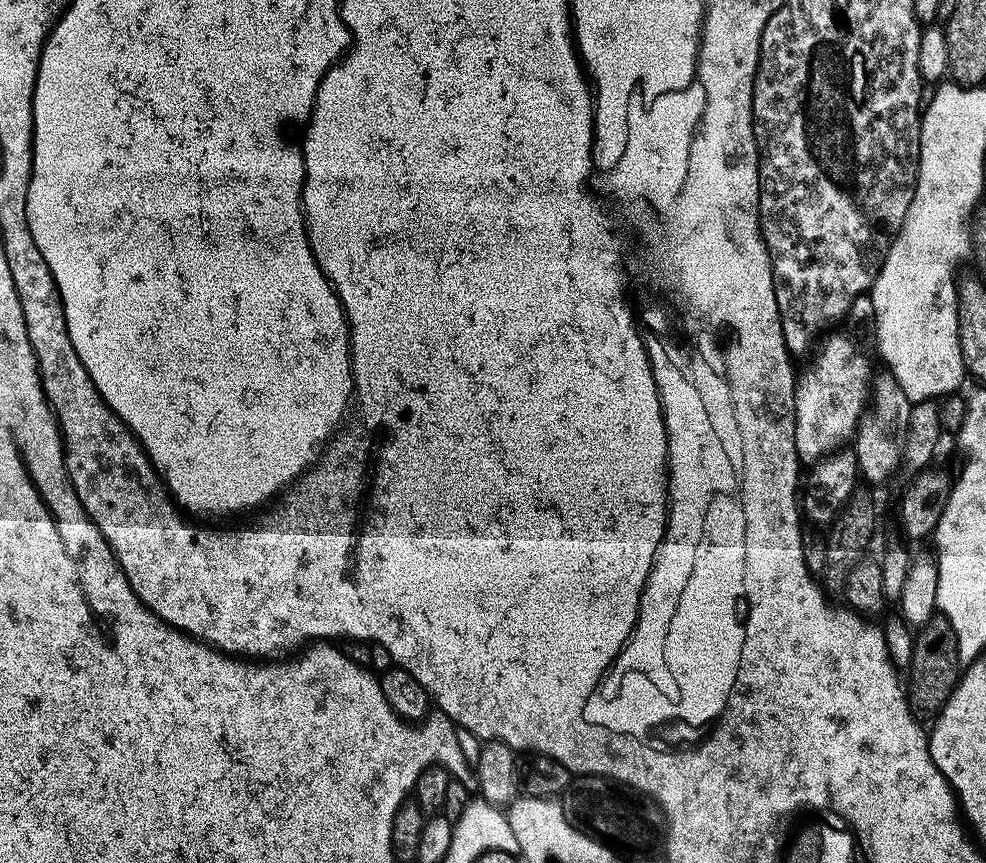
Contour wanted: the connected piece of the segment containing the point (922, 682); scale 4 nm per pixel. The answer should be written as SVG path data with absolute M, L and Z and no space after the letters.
M937 615L935 620L929 620L916 636L916 645L912 648L912 688L910 684L910 700L914 712L921 721L935 721L943 708L948 705L948 699L954 695L962 679L960 651L958 638L954 634L954 626L945 616Z

